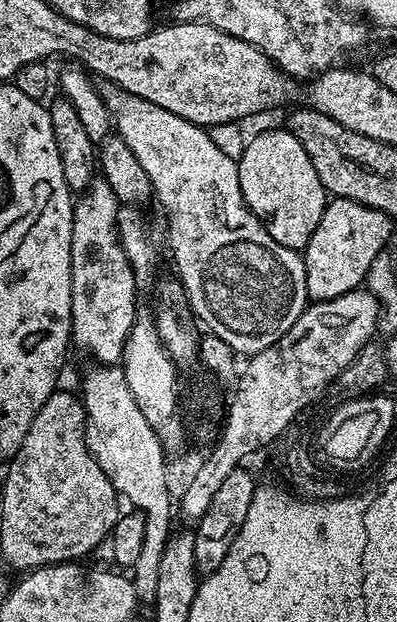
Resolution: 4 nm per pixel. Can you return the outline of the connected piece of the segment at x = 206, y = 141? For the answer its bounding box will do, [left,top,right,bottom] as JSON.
[99,85,309,355]

